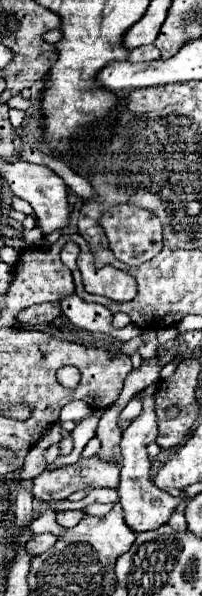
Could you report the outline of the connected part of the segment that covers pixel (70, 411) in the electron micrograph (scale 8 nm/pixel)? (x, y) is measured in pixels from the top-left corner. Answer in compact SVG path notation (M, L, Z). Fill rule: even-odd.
M70 402L62 408L62 414L60 414L60 422L66 422L66 420L74 420L74 422L80 422L82 418L90 416L92 414L92 408L86 404L86 402Z

